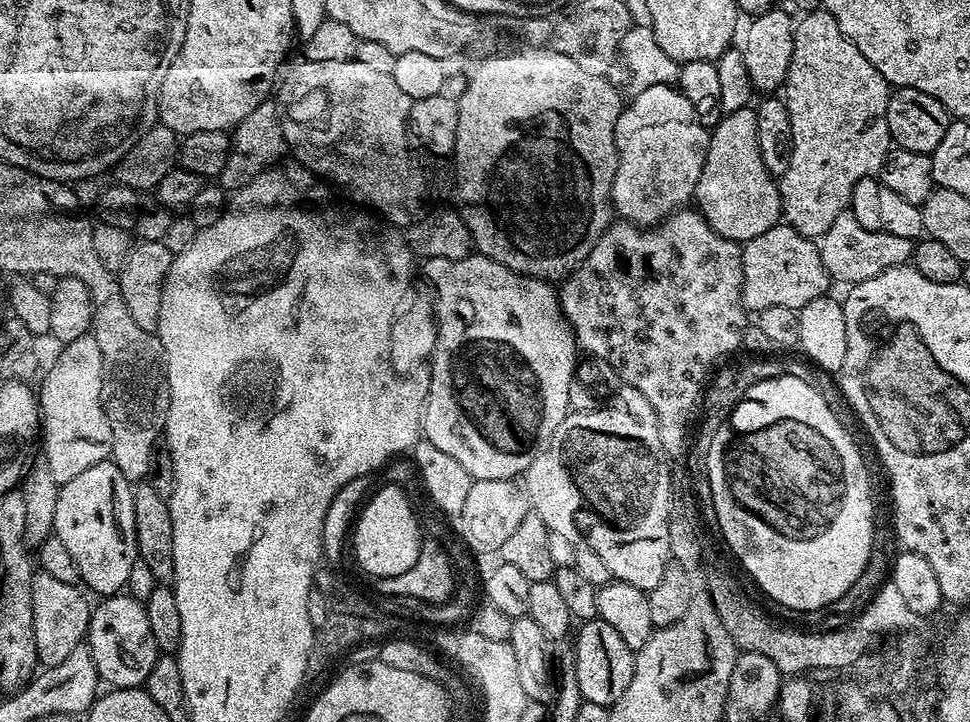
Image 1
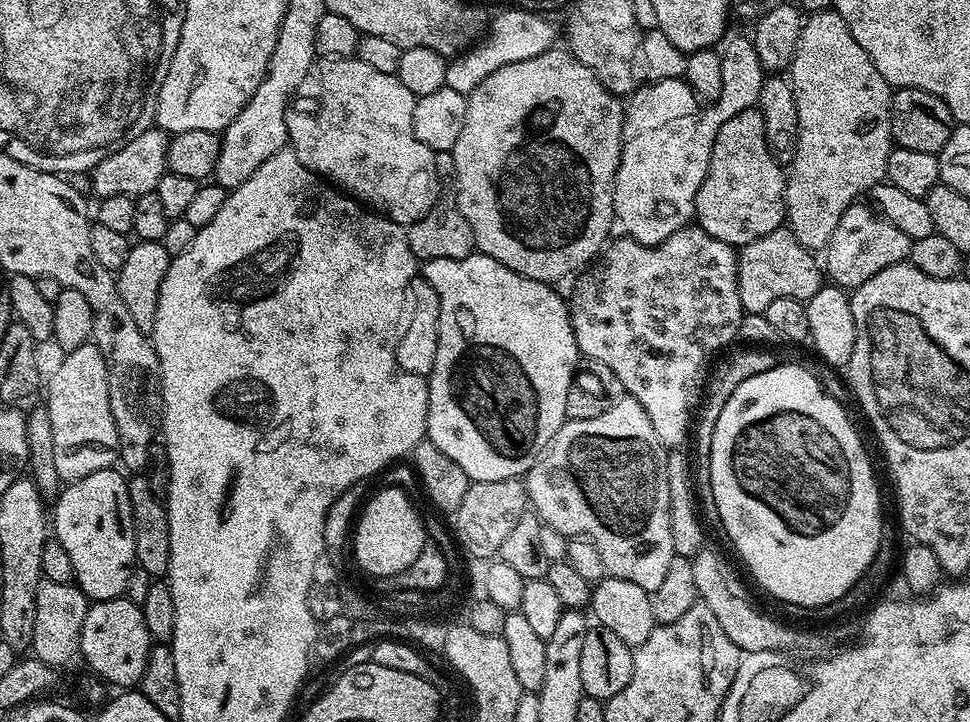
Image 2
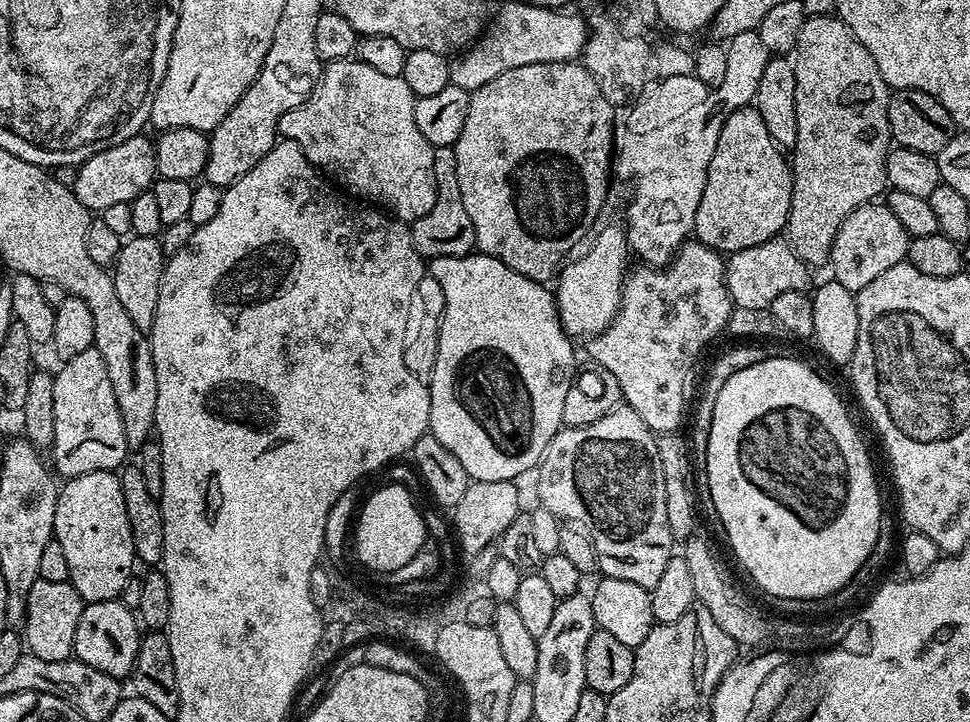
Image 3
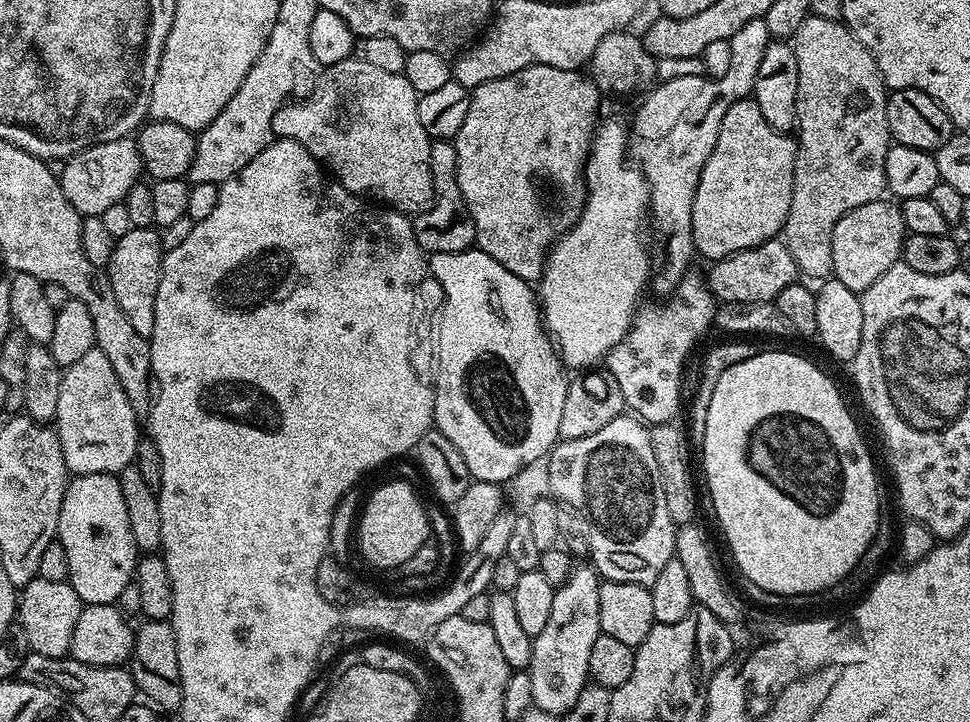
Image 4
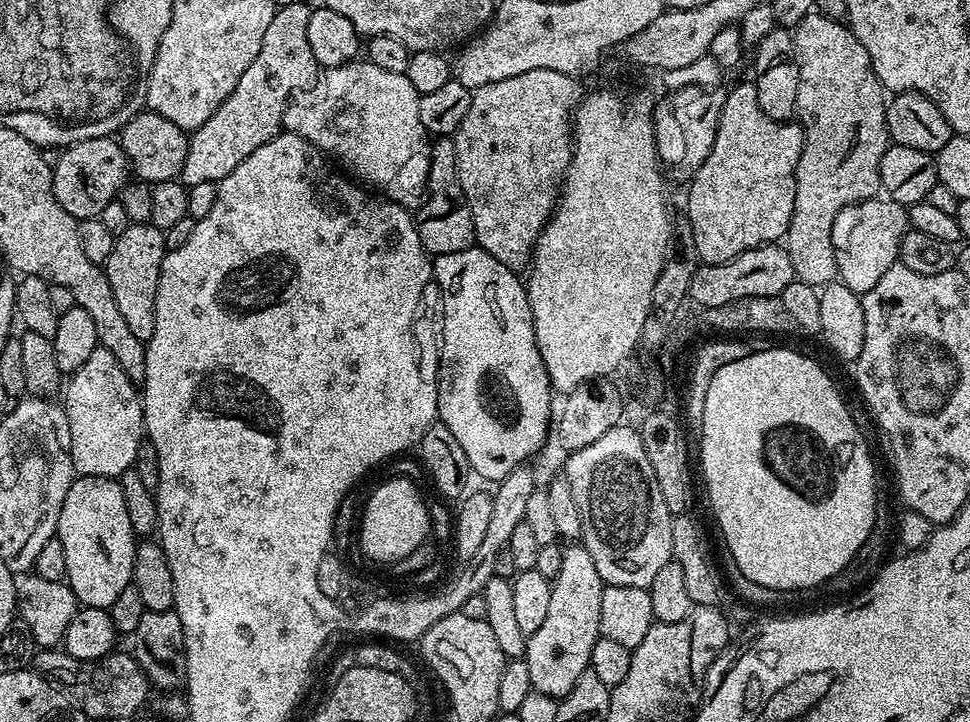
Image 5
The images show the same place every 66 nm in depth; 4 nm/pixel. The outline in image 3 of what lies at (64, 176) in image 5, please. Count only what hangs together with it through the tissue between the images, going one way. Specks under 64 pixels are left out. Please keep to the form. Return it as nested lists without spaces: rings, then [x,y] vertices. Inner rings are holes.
[[[141,134],[134,138],[126,138],[126,142],[118,142],[118,146],[110,146],[98,154],[94,154],[89,160],[84,161],[75,169],[76,181],[71,181],[70,187],[78,202],[86,206],[89,213],[102,214],[106,206],[118,206],[119,204],[131,204],[138,194],[149,191],[154,181],[157,179],[156,174],[156,145],[151,139],[147,140],[147,135]]]

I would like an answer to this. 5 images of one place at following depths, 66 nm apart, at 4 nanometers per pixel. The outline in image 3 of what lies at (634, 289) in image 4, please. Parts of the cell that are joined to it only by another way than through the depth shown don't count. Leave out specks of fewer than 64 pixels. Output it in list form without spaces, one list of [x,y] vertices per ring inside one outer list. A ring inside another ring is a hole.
[[[608,224],[602,228],[595,233],[596,241],[595,236],[591,241],[592,249],[589,252],[581,251],[575,258],[569,259],[560,269],[558,279],[555,281],[557,284],[556,288],[554,287],[554,295],[560,324],[572,338],[577,338],[576,336],[591,338],[597,336],[599,332],[605,332],[620,309],[624,278],[630,268],[628,237],[621,225],[619,228],[616,224]]]

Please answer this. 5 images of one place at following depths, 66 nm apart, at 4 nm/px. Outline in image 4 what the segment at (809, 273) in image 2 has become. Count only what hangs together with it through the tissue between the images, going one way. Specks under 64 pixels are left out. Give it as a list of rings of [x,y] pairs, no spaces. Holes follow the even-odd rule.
[[[783,239],[768,240],[750,250],[736,252],[725,260],[715,261],[706,272],[706,283],[717,301],[730,303],[770,303],[786,286],[797,283],[796,263]]]

